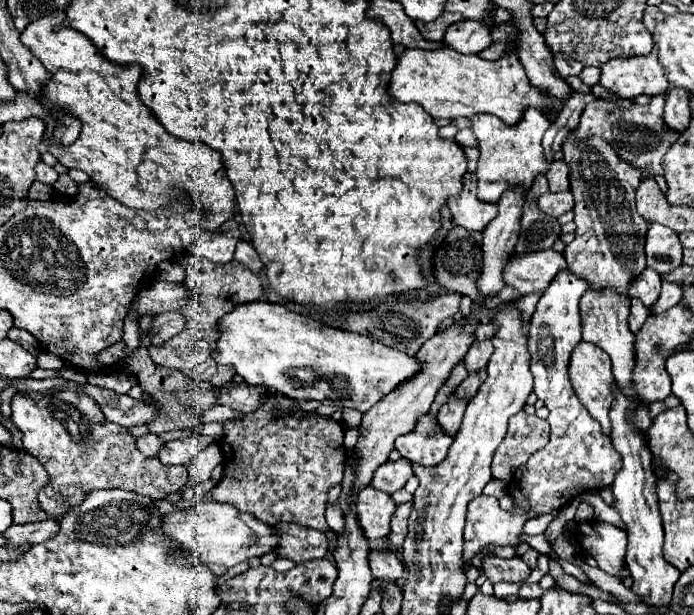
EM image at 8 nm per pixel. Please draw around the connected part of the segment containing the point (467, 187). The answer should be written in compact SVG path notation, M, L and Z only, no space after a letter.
M464 181L460 195L448 205L452 211L454 225L460 225L468 231L482 231L498 213L496 205L482 203L476 197L476 181Z

